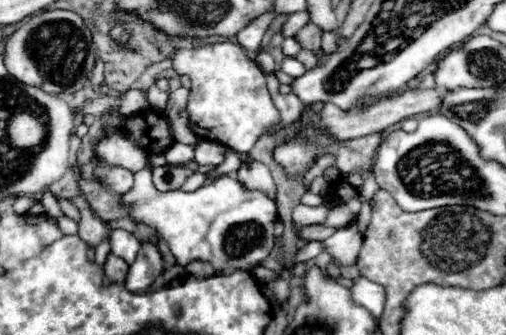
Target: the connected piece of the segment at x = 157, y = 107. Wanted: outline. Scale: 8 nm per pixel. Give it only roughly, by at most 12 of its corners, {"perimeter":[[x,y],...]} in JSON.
{"perimeter":[[156,85],[148,91],[150,109],[166,109],[166,93],[160,93]]}

